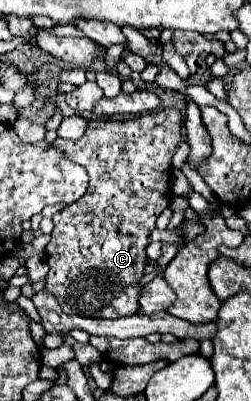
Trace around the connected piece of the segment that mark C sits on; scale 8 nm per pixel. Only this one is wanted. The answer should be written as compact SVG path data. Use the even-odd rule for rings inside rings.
M161 109L149 115L141 115L137 119L129 119L129 121L113 121L113 119L91 119L83 137L81 139L55 139L53 147L61 153L65 153L65 157L69 157L69 161L81 165L87 169L89 173L89 189L87 193L75 201L73 205L65 207L63 211L53 215L53 223L55 229L51 233L51 241L45 247L45 257L47 257L47 265L49 265L49 273L45 277L45 291L55 295L61 309L65 313L75 313L81 317L97 317L97 319L119 319L119 317L127 317L139 311L139 289L135 289L135 281L139 281L143 277L143 267L145 267L145 247L149 245L147 237L149 233L155 229L155 219L159 217L159 213L169 207L171 201L171 187L169 187L169 179L171 179L171 157L175 155L177 147L181 143L181 115L175 109Z

